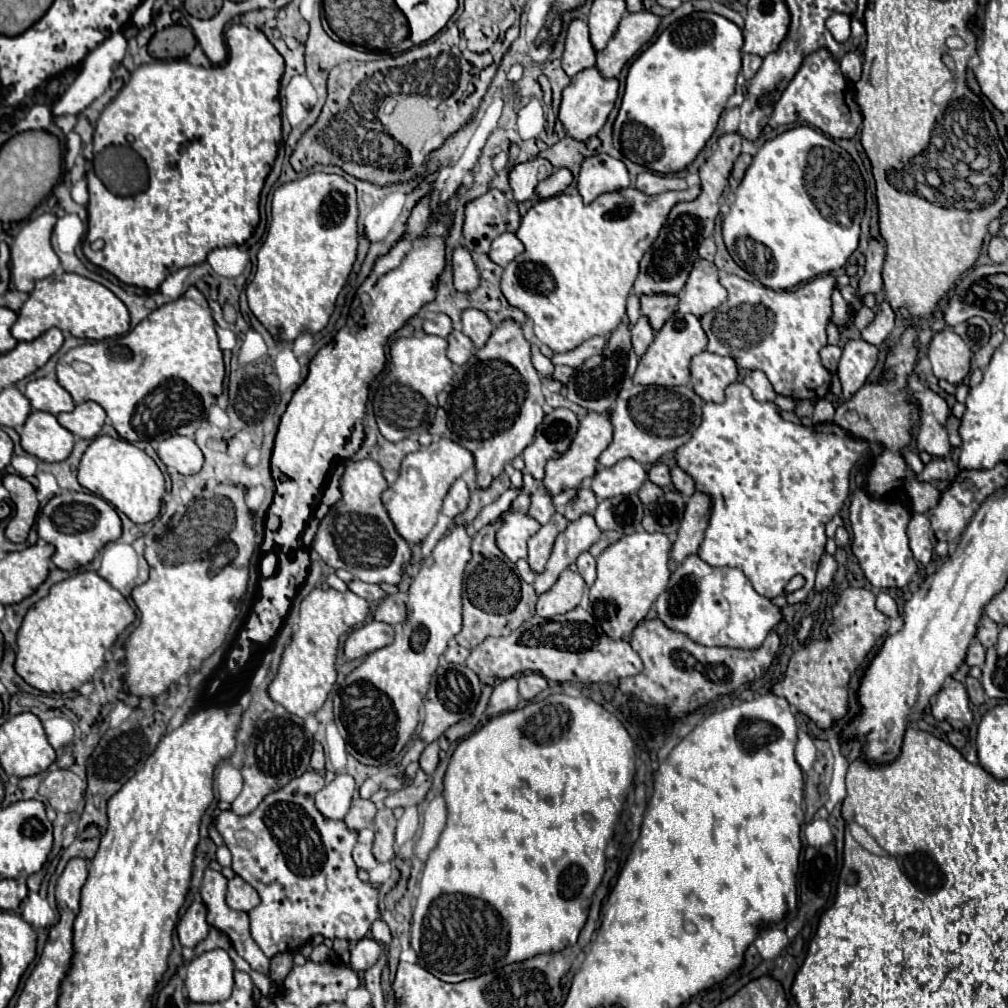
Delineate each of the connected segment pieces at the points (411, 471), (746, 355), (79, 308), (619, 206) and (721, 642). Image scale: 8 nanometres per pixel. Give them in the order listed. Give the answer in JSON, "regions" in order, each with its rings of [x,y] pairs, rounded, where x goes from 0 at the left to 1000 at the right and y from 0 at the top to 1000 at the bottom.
{"regions":[[[[442,433],[431,437],[425,444],[405,450],[399,456],[397,472],[379,490],[379,498],[387,510],[387,516],[391,518],[393,526],[401,536],[405,536],[407,540],[415,540],[427,530],[437,510],[442,488],[446,486],[450,476],[456,474],[464,464],[470,464],[470,450],[466,450],[466,446],[462,446],[460,442],[446,438],[446,435]]],[[[714,272],[714,280],[722,288],[722,298],[694,315],[698,329],[702,331],[702,349],[714,353],[726,353],[734,365],[756,367],[762,373],[768,387],[776,393],[792,397],[819,393],[823,387],[823,369],[815,363],[812,349],[815,343],[819,343],[819,321],[823,319],[825,313],[823,294],[825,288],[829,286],[827,274],[823,272],[812,274],[792,284],[792,288],[764,288],[756,282],[742,280],[728,272]]],[[[54,272],[36,280],[36,286],[30,290],[28,298],[18,310],[18,317],[12,323],[12,333],[20,339],[30,339],[48,325],[60,325],[62,329],[69,329],[77,335],[103,337],[125,331],[129,327],[129,312],[125,302],[105,284],[79,272]]],[[[694,185],[677,188],[677,190],[659,190],[659,192],[651,192],[651,194],[641,194],[641,192],[633,190],[631,187],[619,187],[619,188],[613,188],[613,190],[597,192],[597,194],[593,194],[593,196],[591,196],[587,202],[583,202],[583,204],[577,200],[577,194],[575,194],[575,192],[556,192],[556,194],[544,196],[544,198],[536,198],[534,202],[530,202],[530,204],[524,208],[524,212],[522,212],[522,214],[518,216],[518,220],[516,220],[516,226],[514,226],[512,234],[518,238],[522,250],[516,252],[516,254],[512,254],[512,256],[500,266],[498,280],[496,280],[496,282],[498,282],[498,292],[502,294],[502,298],[504,298],[508,304],[516,306],[516,308],[530,319],[530,331],[532,331],[532,335],[534,335],[538,341],[546,343],[550,349],[565,349],[565,347],[569,347],[571,343],[575,343],[577,339],[581,339],[581,337],[585,337],[585,335],[589,335],[589,333],[603,333],[607,327],[613,325],[613,321],[615,321],[615,319],[619,317],[619,313],[621,313],[621,298],[623,298],[623,292],[625,292],[625,288],[627,288],[629,276],[631,276],[631,272],[633,272],[633,262],[635,262],[639,250],[641,250],[641,248],[647,244],[647,240],[651,238],[651,234],[653,234],[657,222],[659,222],[661,216],[663,216],[663,210],[667,208],[669,202],[673,202],[673,200],[685,200],[685,198],[688,198],[688,196],[692,196],[692,194],[694,194]]],[[[683,552],[665,571],[665,577],[661,585],[653,591],[651,609],[659,617],[661,623],[669,627],[681,629],[687,637],[692,637],[696,641],[712,641],[712,643],[736,643],[736,645],[750,645],[756,641],[760,631],[772,623],[772,619],[778,615],[776,605],[766,599],[764,593],[754,591],[744,575],[738,571],[732,563],[708,563],[700,558],[696,558],[694,552]]]]}

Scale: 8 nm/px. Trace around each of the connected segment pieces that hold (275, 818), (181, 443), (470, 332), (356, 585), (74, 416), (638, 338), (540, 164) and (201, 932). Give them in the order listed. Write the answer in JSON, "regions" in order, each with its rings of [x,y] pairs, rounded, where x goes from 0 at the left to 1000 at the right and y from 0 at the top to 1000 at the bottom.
{"regions":[[[[306,764],[298,772],[288,774],[282,782],[266,788],[250,808],[236,810],[230,804],[224,804],[218,806],[214,813],[214,823],[230,845],[230,863],[250,877],[260,891],[258,899],[248,903],[246,909],[250,931],[266,950],[278,944],[298,942],[313,927],[329,933],[341,931],[347,937],[353,937],[365,927],[369,915],[377,911],[375,883],[355,871],[355,859],[349,853],[349,841],[355,827],[351,827],[341,813],[321,812],[312,800],[312,788],[319,784],[319,780],[321,772],[315,766]]],[[[173,431],[161,437],[155,448],[167,464],[175,464],[179,470],[196,470],[202,458],[202,452],[196,440],[190,435],[179,433],[179,431]]],[[[464,306],[458,310],[458,321],[458,329],[470,339],[472,345],[478,345],[490,327],[490,321],[484,317],[484,313],[472,306]]],[[[351,573],[351,575],[345,579],[345,583],[347,583],[351,589],[355,589],[357,593],[365,595],[365,597],[375,597],[375,595],[381,595],[381,593],[383,593],[383,587],[381,587],[375,579],[365,579],[365,577],[359,577],[359,575],[355,575],[355,573]]],[[[81,399],[67,411],[58,411],[58,419],[67,425],[75,435],[95,435],[103,423],[105,409],[95,399]]],[[[639,313],[629,321],[629,325],[625,327],[625,333],[627,333],[627,343],[629,343],[631,351],[633,351],[633,355],[637,355],[641,345],[649,337],[649,327],[647,327],[647,323],[643,321],[643,317]]],[[[532,157],[532,159],[510,165],[506,173],[506,185],[508,185],[510,196],[514,200],[526,198],[530,194],[534,181],[544,177],[548,171],[550,171],[550,165],[540,157]]],[[[194,893],[185,903],[185,907],[177,915],[177,933],[181,938],[192,940],[196,935],[200,935],[206,929],[206,915],[204,915],[204,899]]]]}

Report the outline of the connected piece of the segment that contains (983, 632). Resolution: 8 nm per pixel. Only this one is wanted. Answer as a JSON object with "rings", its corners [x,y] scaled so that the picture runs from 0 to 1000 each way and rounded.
{"rings":[[[974,609],[972,617],[970,617],[968,635],[970,635],[976,643],[986,641],[986,639],[988,639],[988,635],[990,635],[990,619],[988,619],[988,617],[984,617],[982,613],[978,613],[978,609]]]}

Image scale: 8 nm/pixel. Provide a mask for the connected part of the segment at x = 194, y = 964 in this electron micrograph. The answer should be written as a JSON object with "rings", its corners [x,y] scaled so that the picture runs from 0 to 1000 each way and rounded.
{"rings":[[[220,940],[206,942],[185,958],[183,976],[190,994],[220,994],[232,980],[232,954]]]}

